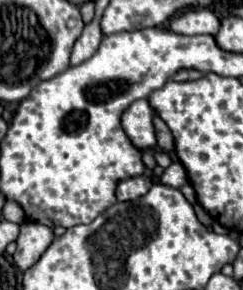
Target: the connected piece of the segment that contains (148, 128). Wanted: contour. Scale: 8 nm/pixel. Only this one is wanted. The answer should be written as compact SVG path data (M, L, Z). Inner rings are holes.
M137 99L123 111L121 125L135 147L151 149L157 145L151 119L153 119L153 111L151 111L151 105L147 103L147 99Z

